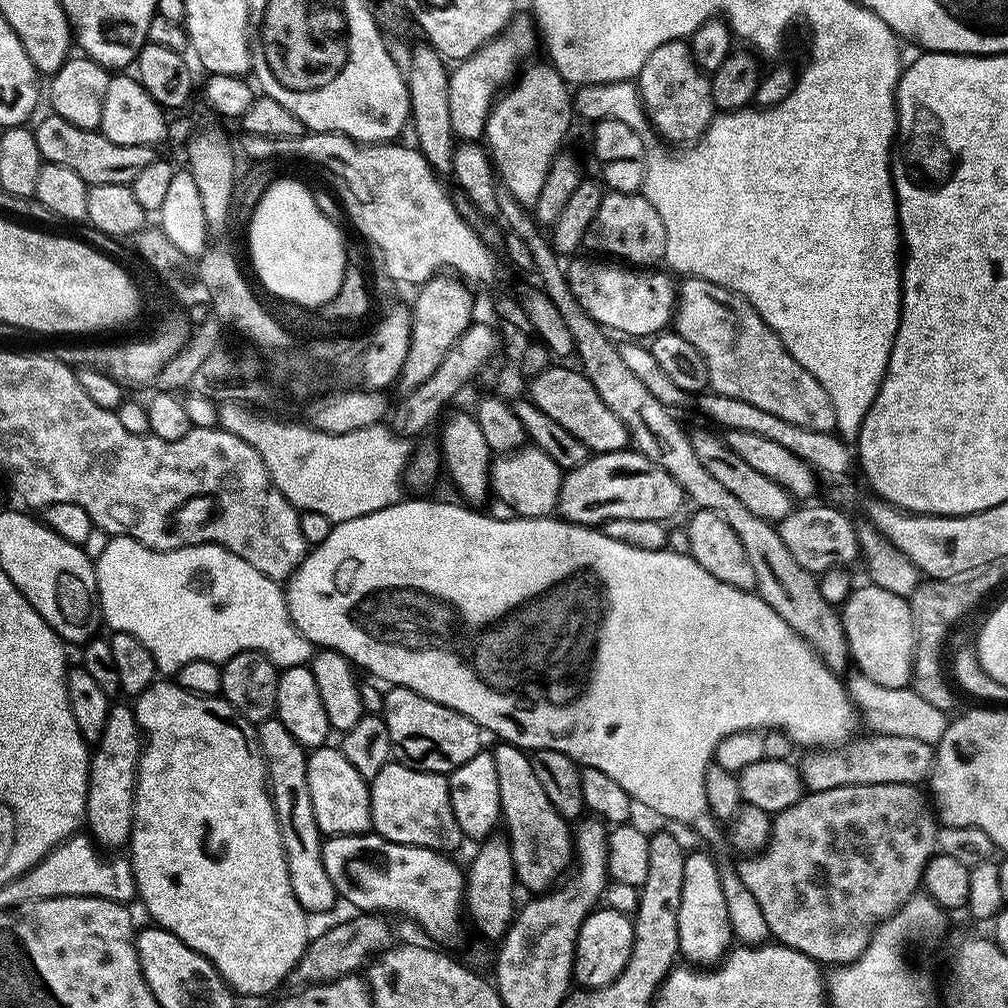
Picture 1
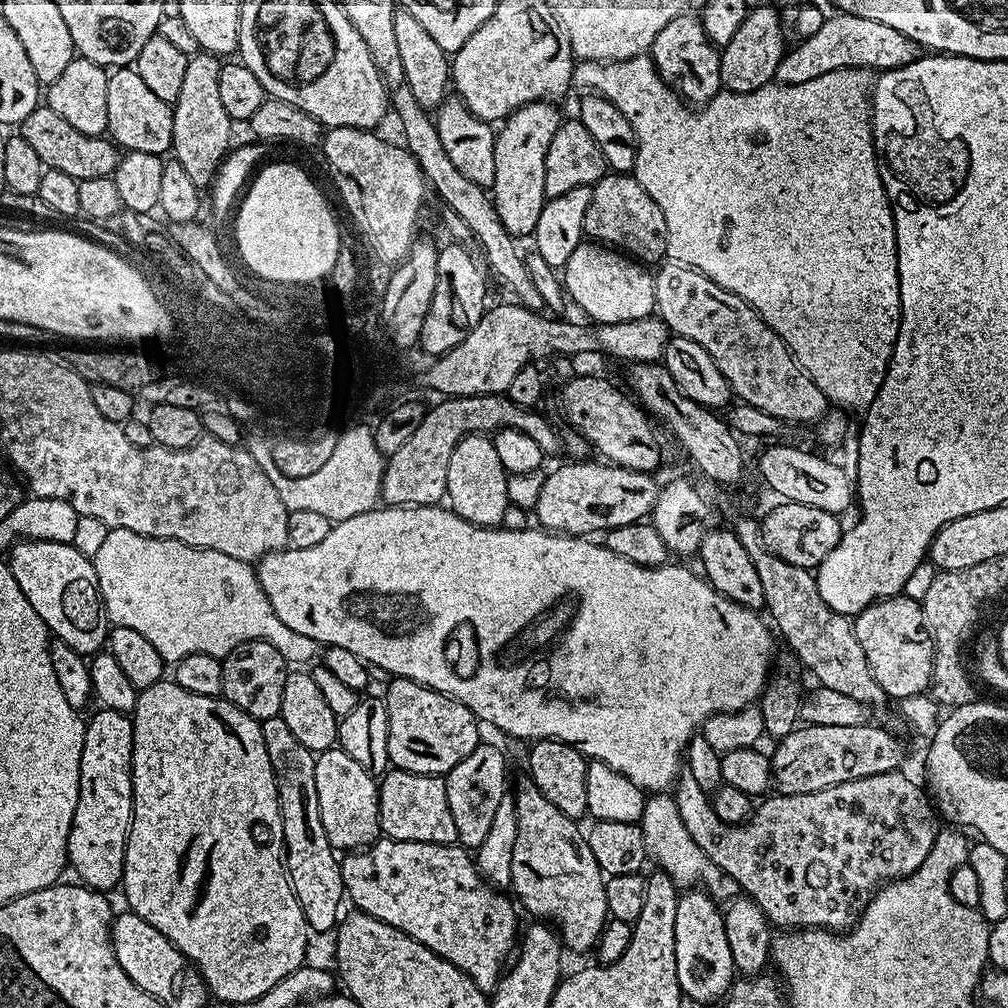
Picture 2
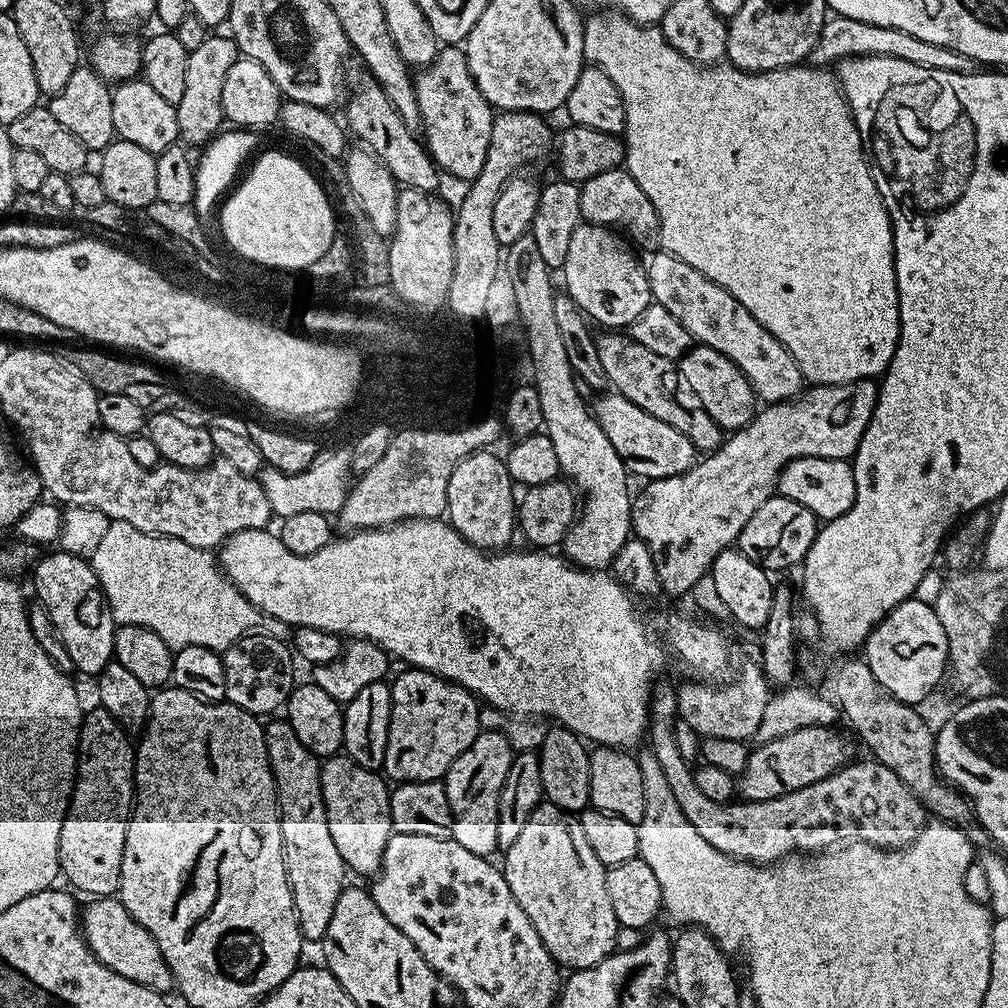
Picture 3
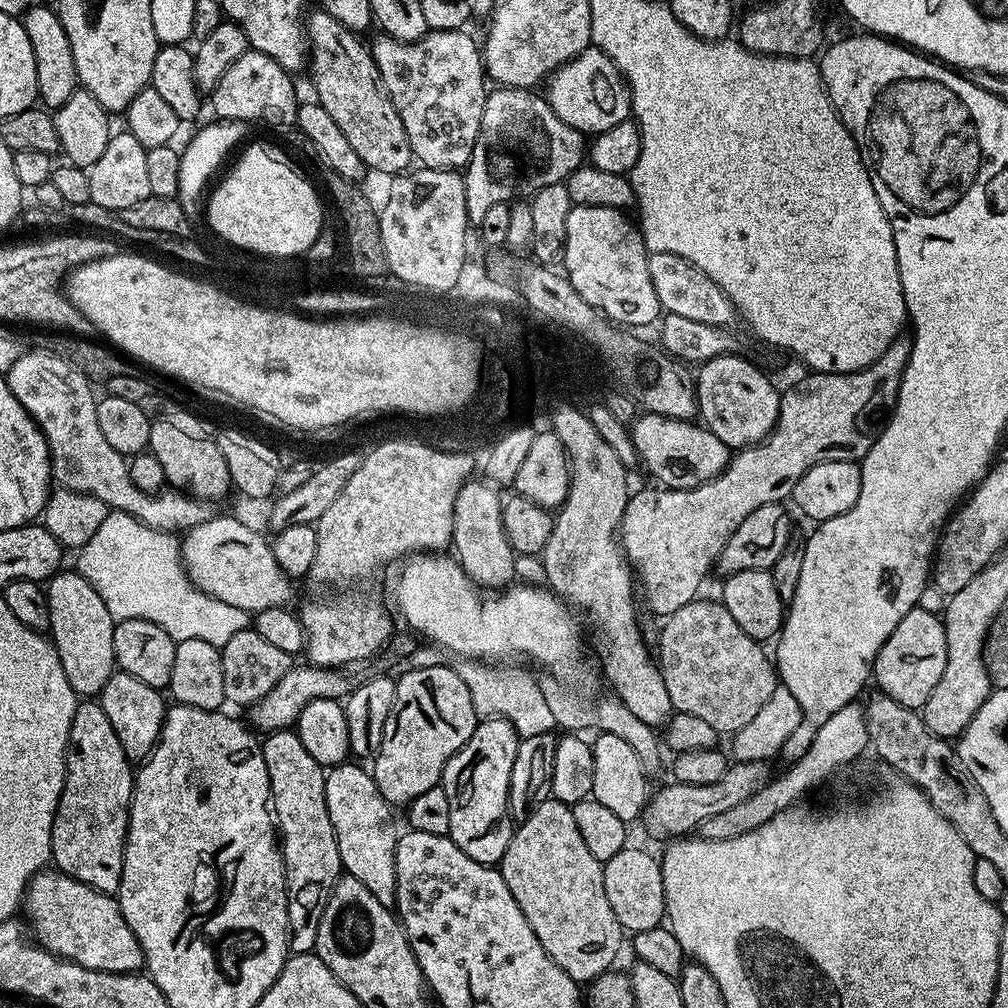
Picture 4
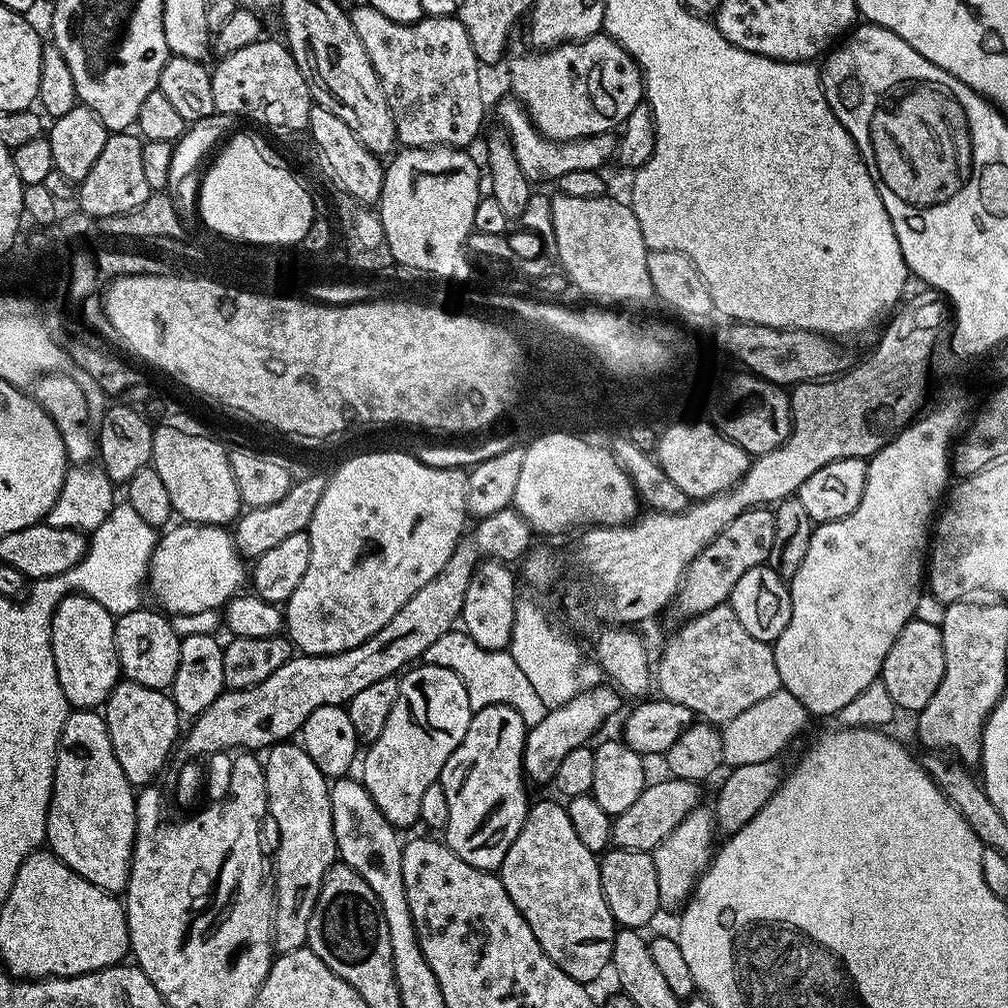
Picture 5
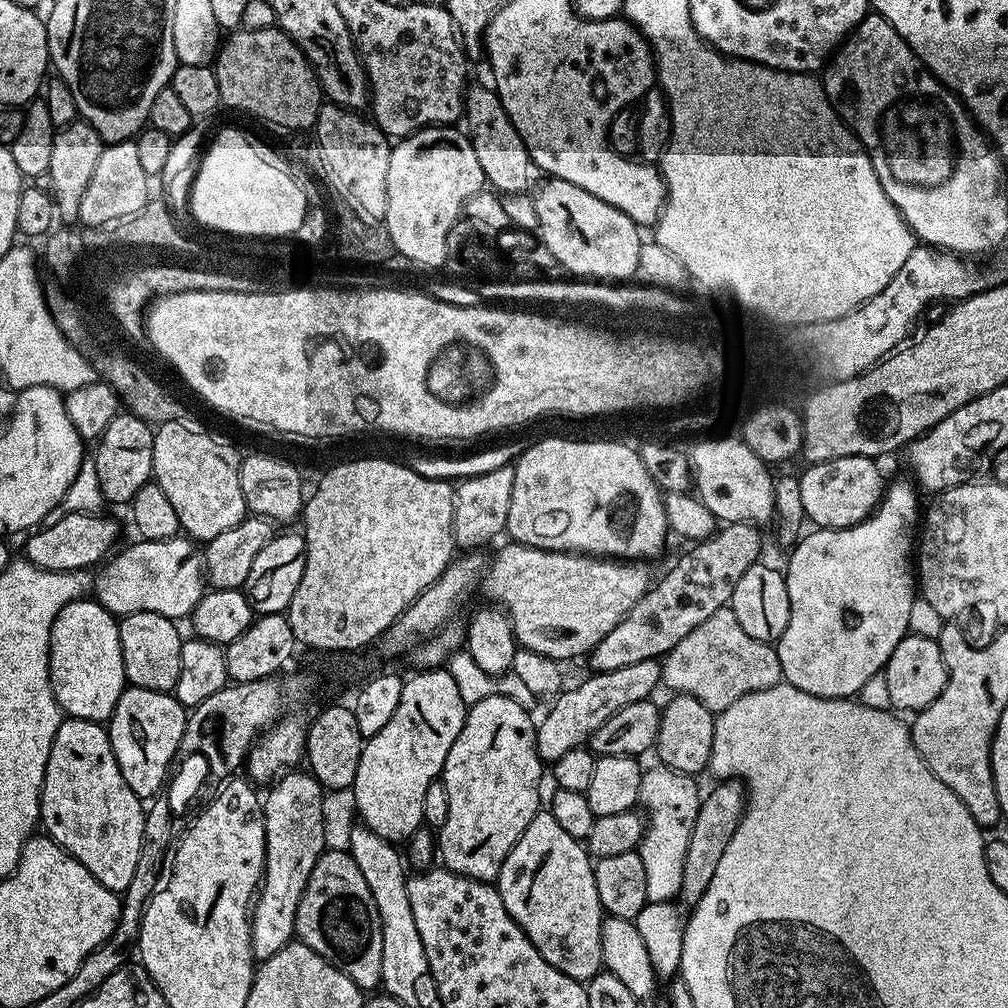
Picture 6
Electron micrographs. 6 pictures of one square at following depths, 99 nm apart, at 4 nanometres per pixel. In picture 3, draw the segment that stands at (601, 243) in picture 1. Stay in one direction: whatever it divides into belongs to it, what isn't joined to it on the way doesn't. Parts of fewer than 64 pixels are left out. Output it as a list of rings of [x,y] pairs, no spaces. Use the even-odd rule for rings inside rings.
[[[623,167],[606,170],[602,174],[594,174],[594,178],[585,180],[580,185],[580,219],[623,234],[637,249],[660,248],[658,210],[654,210],[654,202],[646,198],[642,186],[638,186],[638,182],[634,182],[632,175]]]

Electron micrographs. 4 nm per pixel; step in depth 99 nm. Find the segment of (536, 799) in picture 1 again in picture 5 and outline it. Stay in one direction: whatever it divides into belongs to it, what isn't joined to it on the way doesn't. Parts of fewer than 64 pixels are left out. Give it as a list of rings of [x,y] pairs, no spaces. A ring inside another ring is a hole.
[[[540,800],[529,807],[528,817],[518,838],[506,850],[498,875],[506,894],[510,894],[510,902],[518,906],[526,926],[534,930],[538,946],[554,966],[585,986],[609,971],[618,925],[602,894],[597,853],[582,846],[563,803]]]

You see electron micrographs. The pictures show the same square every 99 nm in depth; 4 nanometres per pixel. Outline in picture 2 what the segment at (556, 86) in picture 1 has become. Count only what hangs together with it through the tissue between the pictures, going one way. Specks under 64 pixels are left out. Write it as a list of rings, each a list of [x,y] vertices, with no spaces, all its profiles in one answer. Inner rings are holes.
[[[539,100],[527,104],[512,113],[499,125],[495,133],[494,182],[490,189],[492,205],[498,210],[498,218],[510,235],[517,238],[531,237],[538,226],[542,206],[549,199],[546,194],[546,150],[554,138],[554,130],[562,122],[562,115],[555,103]]]

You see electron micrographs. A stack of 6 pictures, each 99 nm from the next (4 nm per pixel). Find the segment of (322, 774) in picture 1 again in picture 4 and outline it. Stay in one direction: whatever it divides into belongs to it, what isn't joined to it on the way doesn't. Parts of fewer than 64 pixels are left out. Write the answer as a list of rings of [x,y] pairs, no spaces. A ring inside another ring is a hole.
[[[356,762],[337,764],[335,768],[327,769],[324,777],[326,786],[326,810],[330,814],[330,826],[334,826],[334,834],[338,842],[341,869],[347,875],[353,876],[378,898],[378,902],[392,906],[396,902],[396,820],[392,817],[393,805],[382,798],[382,790],[374,782],[371,771],[367,767],[359,768]]]

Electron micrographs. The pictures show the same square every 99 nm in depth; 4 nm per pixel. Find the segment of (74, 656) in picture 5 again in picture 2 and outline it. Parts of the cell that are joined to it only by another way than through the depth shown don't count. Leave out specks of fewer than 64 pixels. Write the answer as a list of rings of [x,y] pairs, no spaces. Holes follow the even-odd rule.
[[[21,540],[12,545],[6,563],[12,569],[14,582],[26,594],[26,602],[34,606],[38,618],[42,618],[55,639],[86,658],[105,647],[110,623],[101,600],[95,566],[89,557],[82,555],[73,544]]]

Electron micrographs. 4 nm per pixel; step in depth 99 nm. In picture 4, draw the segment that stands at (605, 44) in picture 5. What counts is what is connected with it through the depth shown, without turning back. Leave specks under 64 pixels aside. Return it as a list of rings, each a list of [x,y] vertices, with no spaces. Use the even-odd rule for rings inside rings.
[[[593,46],[553,72],[547,81],[547,88],[546,99],[554,114],[558,114],[562,122],[585,134],[595,134],[610,126],[618,126],[618,122],[629,119],[632,110],[632,92],[623,73],[606,53]]]

